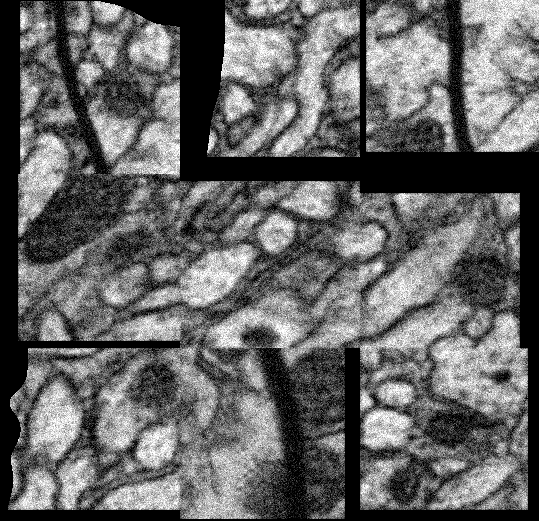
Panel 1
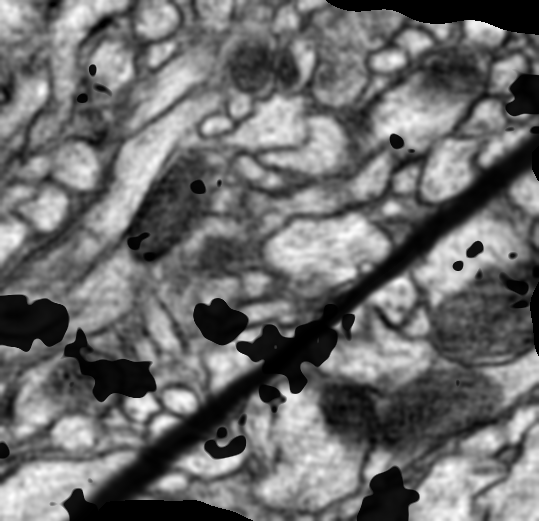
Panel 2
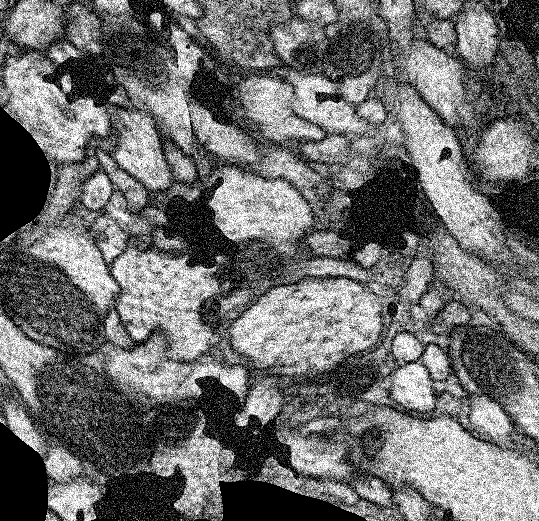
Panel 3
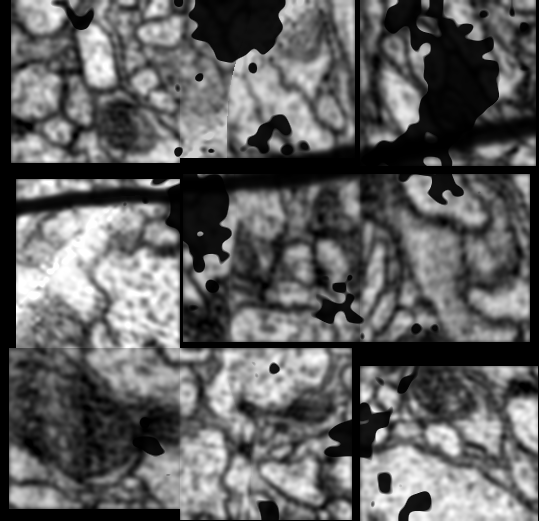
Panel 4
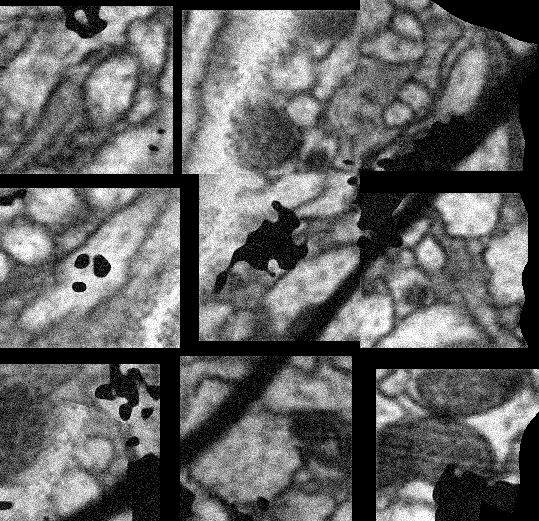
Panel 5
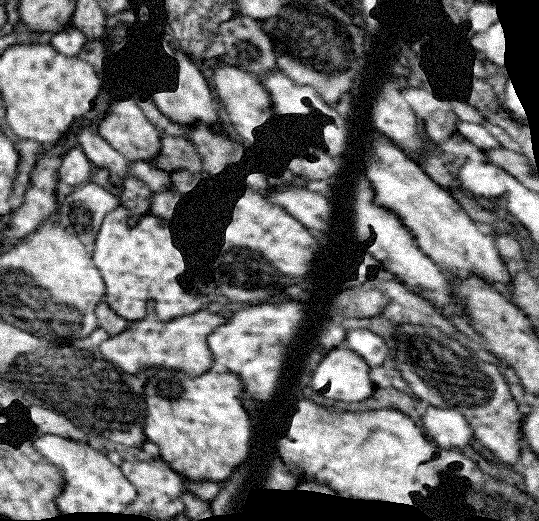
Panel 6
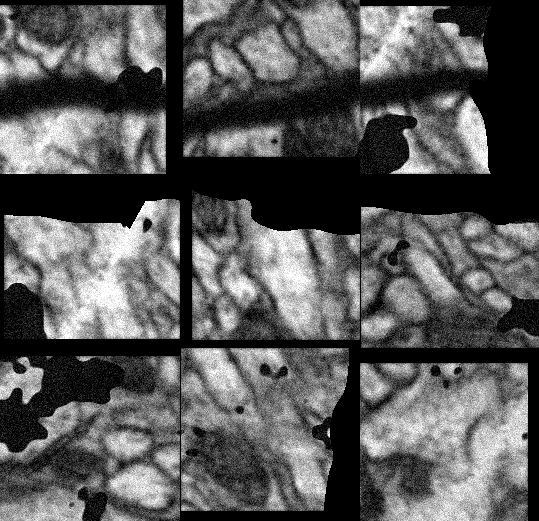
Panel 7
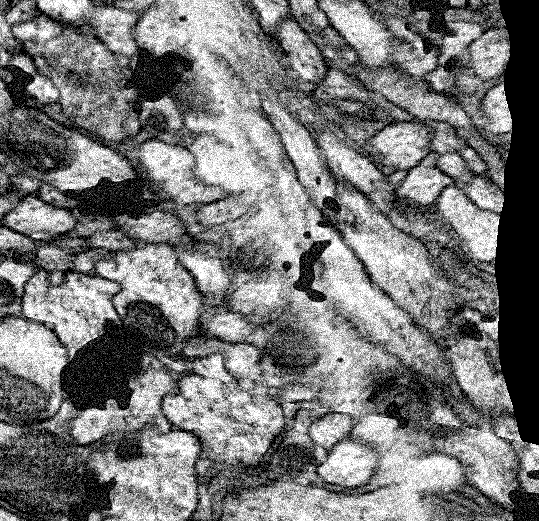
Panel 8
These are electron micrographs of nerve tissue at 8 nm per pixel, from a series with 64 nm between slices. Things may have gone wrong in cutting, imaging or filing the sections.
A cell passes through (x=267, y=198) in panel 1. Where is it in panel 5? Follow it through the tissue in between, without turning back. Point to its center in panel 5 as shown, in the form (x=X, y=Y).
(x=0, y=215)

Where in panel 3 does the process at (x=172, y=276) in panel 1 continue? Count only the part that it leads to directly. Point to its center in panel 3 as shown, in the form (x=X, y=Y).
(x=324, y=243)

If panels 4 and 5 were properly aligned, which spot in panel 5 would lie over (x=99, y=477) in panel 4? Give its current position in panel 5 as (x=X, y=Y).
(x=335, y=469)

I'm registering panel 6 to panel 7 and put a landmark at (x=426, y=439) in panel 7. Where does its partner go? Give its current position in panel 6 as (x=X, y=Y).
(x=169, y=349)

